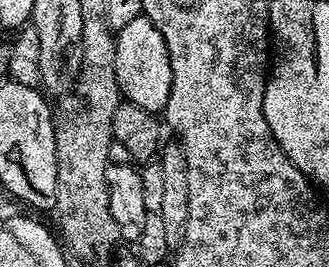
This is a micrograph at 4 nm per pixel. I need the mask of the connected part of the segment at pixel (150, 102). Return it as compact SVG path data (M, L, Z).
M142 16L116 31L115 37L115 76L122 99L160 115L167 104L167 96L171 96L171 56L167 56L167 44L159 28Z

